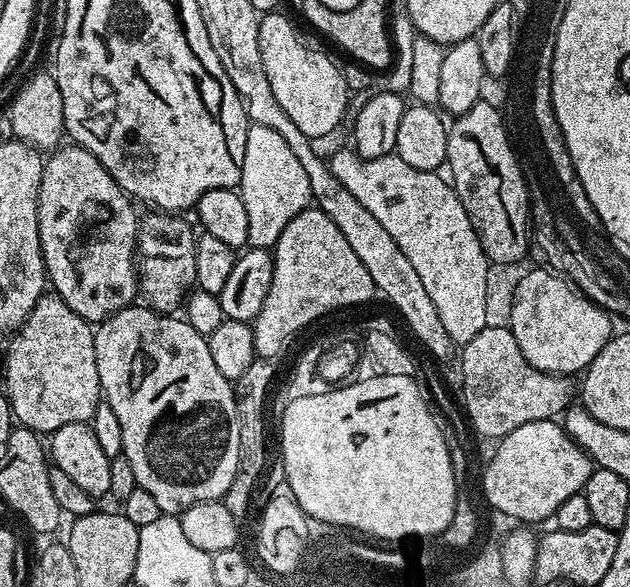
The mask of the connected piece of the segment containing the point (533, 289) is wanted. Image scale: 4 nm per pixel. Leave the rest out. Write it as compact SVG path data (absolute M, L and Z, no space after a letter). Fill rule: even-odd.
M539 266L533 272L528 272L516 284L516 293L512 296L512 321L510 327L526 362L543 372L557 374L583 373L594 358L606 346L606 342L614 335L613 317L589 297L584 295L571 280Z

